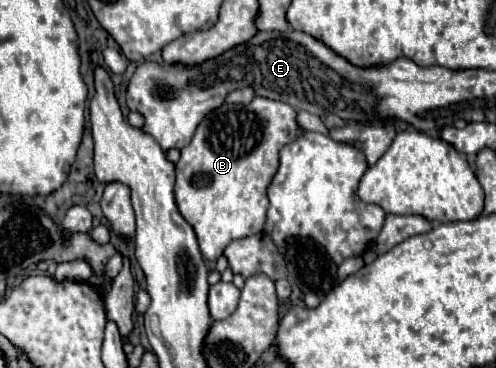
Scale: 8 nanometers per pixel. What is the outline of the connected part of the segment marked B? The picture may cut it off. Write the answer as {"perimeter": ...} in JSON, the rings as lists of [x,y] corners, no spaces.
{"perimeter":[[[255,96],[249,104],[221,104],[201,120],[191,144],[181,148],[175,200],[181,216],[195,230],[201,254],[207,260],[217,260],[231,240],[247,238],[249,234],[259,234],[263,230],[265,212],[269,208],[267,188],[279,166],[279,150],[285,144],[295,142],[301,134],[303,128],[297,122],[297,112],[289,104],[261,96]]]}

